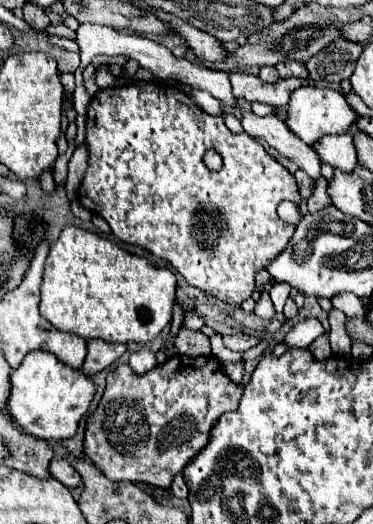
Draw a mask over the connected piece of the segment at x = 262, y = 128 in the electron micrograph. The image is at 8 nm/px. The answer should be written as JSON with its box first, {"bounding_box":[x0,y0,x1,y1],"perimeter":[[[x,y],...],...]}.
{"bounding_box":[242,111,320,179],"perimeter":[[[242,111],[242,127],[248,135],[256,139],[264,139],[268,145],[272,145],[280,155],[294,161],[304,173],[308,173],[312,179],[320,177],[320,157],[318,153],[302,143],[282,119],[276,115],[258,117],[252,111]]]}

